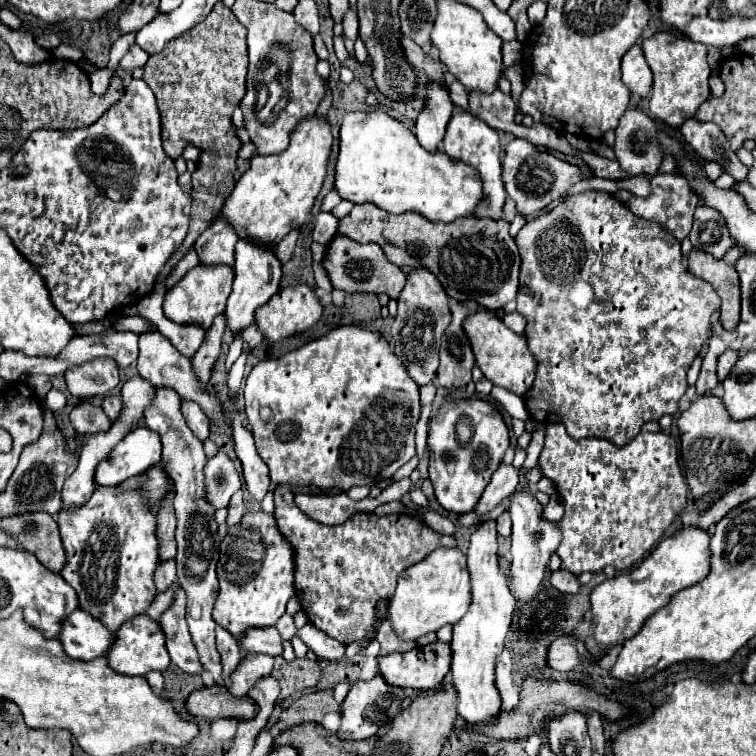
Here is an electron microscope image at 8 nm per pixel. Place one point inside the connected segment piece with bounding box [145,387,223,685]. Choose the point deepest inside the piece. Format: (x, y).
(197, 543)

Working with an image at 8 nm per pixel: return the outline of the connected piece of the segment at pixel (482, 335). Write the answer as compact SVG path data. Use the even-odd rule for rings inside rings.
M485 311L469 315L463 323L463 329L471 341L475 361L481 367L483 375L493 385L499 385L523 397L523 393L527 393L527 389L531 389L535 381L535 357L531 357L531 351L527 349L527 339L523 335L513 333L509 327L505 327L497 315Z

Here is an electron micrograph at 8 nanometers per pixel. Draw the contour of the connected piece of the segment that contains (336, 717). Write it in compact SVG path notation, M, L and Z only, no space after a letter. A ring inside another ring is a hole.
M339 712L327 713L320 724L326 731L335 733L341 724L341 715Z

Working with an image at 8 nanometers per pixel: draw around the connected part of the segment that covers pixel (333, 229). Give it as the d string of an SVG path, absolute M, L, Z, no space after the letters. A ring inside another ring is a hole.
M319 213L315 219L315 229L313 229L313 241L317 243L331 243L331 239L337 235L339 229L339 217L333 213Z

